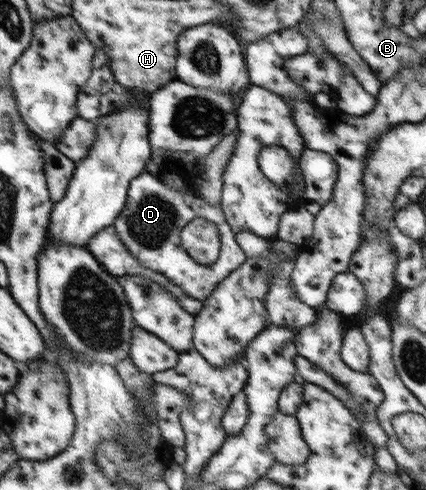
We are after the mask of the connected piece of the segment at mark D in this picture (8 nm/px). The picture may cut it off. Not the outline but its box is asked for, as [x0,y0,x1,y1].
[113,171,248,301]

